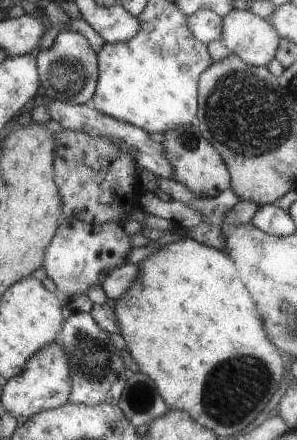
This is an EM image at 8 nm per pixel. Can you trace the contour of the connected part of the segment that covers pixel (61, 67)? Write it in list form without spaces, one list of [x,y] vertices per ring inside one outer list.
[[[59,31],[51,46],[36,54],[36,69],[40,84],[32,99],[33,105],[42,103],[43,99],[83,105],[88,104],[94,93],[98,73],[96,51],[82,34],[75,31]]]

